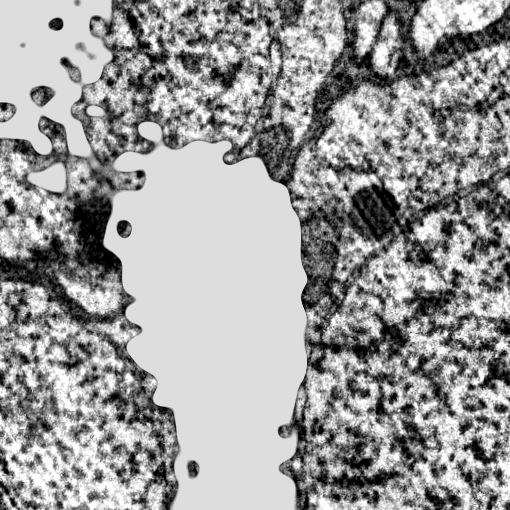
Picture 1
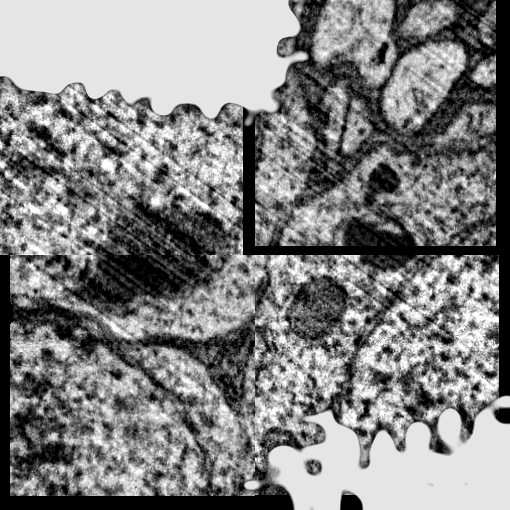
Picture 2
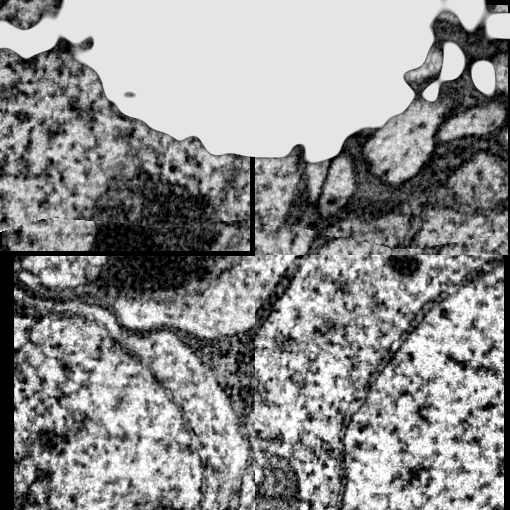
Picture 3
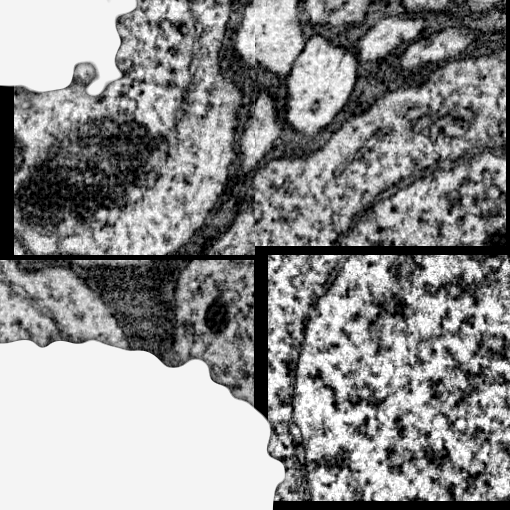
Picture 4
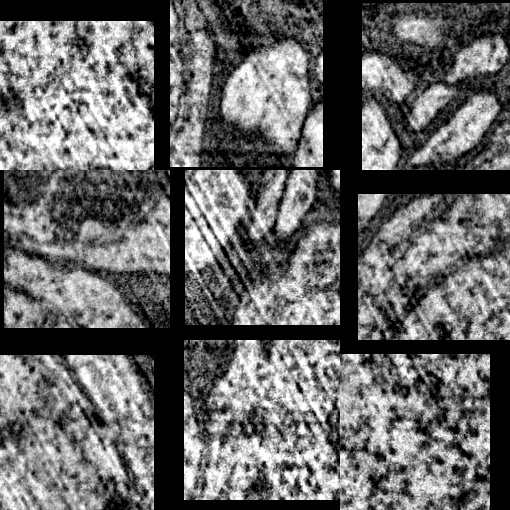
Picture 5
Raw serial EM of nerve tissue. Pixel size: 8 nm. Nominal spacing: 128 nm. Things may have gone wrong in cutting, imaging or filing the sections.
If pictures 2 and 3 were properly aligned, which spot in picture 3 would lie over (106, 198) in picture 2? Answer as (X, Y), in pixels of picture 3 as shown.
(96, 167)

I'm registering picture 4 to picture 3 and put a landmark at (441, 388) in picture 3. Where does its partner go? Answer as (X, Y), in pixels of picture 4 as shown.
(378, 298)

